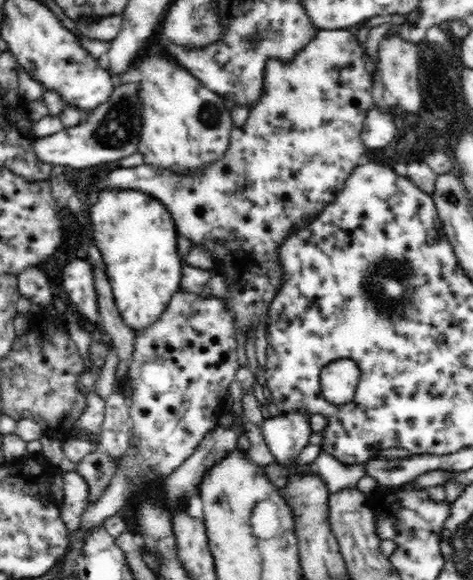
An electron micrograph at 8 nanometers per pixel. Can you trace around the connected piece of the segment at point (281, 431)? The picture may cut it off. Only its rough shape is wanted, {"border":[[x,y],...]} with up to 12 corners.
{"border":[[303,410],[265,419],[264,439],[276,463],[294,463],[309,445]]}

